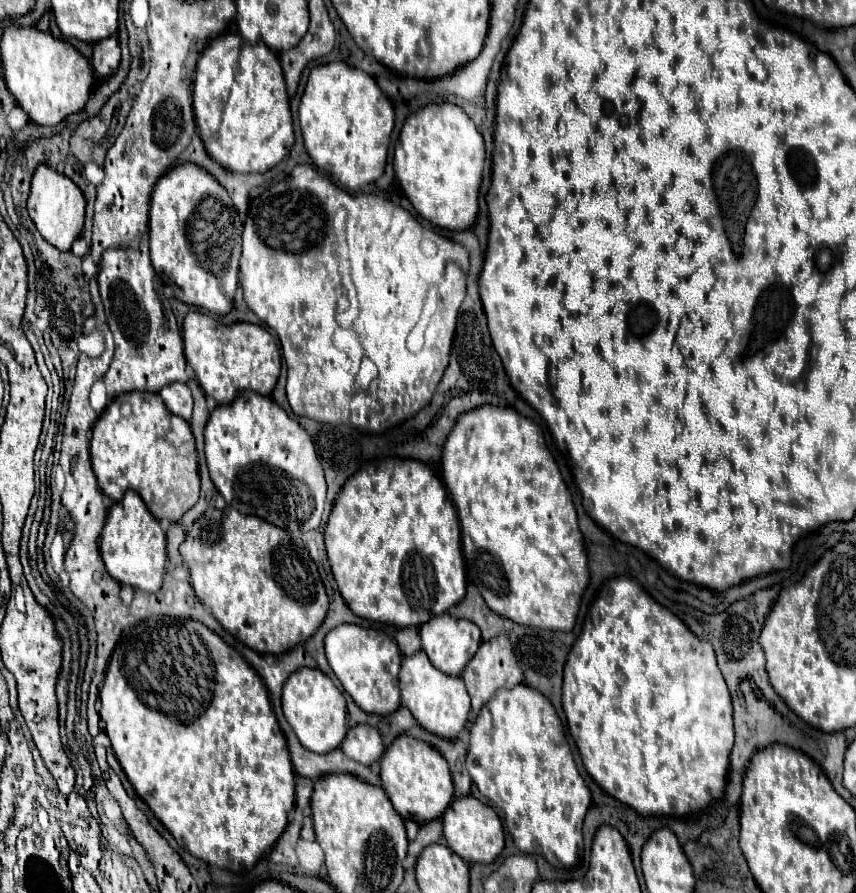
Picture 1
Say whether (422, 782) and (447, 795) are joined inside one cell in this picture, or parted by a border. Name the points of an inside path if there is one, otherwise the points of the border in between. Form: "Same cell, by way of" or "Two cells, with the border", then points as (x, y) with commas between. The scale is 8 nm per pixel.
Same cell, by way of (433, 792)

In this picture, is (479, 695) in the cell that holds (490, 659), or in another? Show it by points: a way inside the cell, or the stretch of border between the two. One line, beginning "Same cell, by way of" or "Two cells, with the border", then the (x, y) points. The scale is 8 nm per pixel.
Same cell, by way of (484, 677)

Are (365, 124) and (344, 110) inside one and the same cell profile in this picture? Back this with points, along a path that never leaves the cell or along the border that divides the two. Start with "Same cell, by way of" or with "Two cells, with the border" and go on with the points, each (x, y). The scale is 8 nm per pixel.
Same cell, by way of (362, 114)

